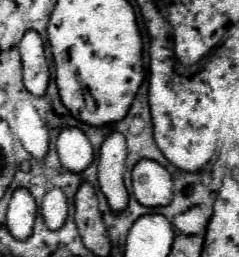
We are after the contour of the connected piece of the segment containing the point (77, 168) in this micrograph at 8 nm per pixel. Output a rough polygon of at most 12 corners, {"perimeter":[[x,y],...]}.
{"perimeter":[[62,128],[56,148],[62,166],[82,172],[94,158],[80,128]]}

